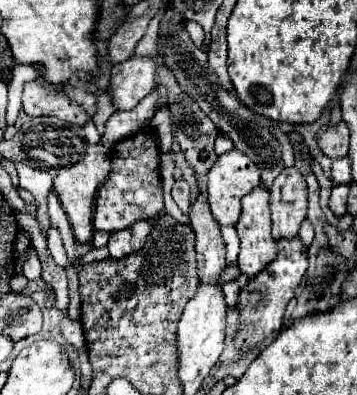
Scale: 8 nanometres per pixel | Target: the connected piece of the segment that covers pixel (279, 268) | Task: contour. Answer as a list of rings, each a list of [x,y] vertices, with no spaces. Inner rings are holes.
[[[299,236],[291,240],[279,242],[279,258],[271,262],[261,274],[255,276],[255,280],[249,280],[249,284],[239,294],[239,334],[237,334],[237,348],[247,350],[249,346],[261,344],[267,336],[281,330],[283,324],[283,312],[287,302],[295,296],[295,288],[299,286],[303,274],[309,266],[309,252],[307,246],[301,242]]]

